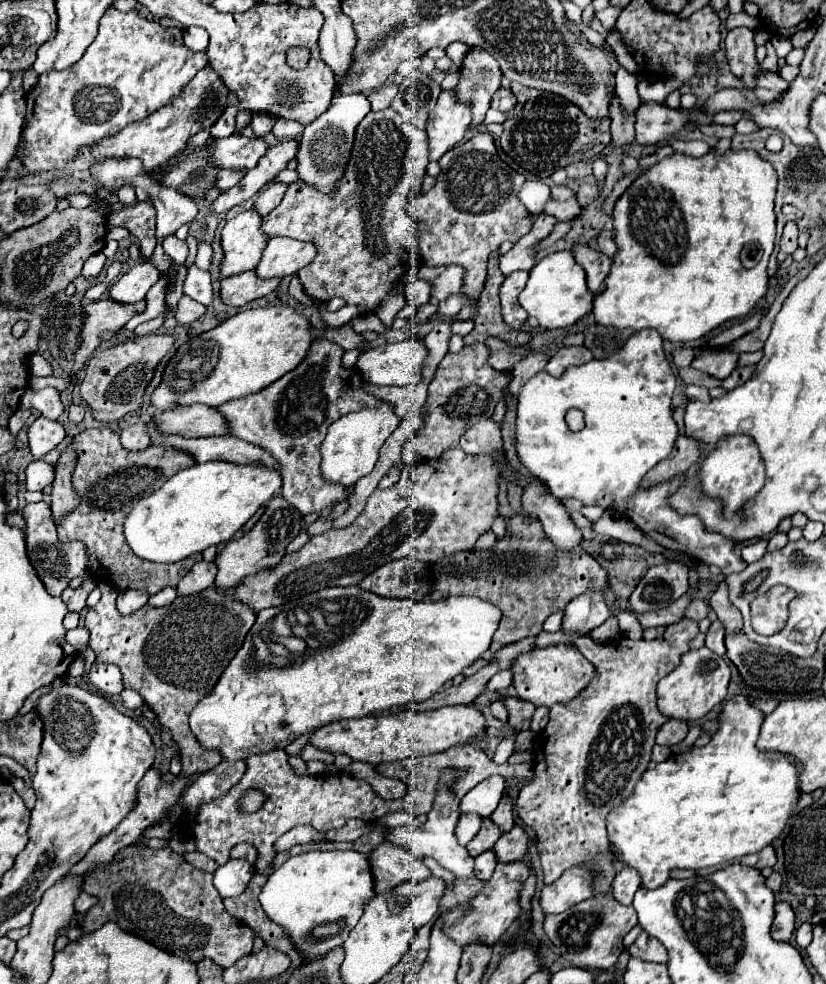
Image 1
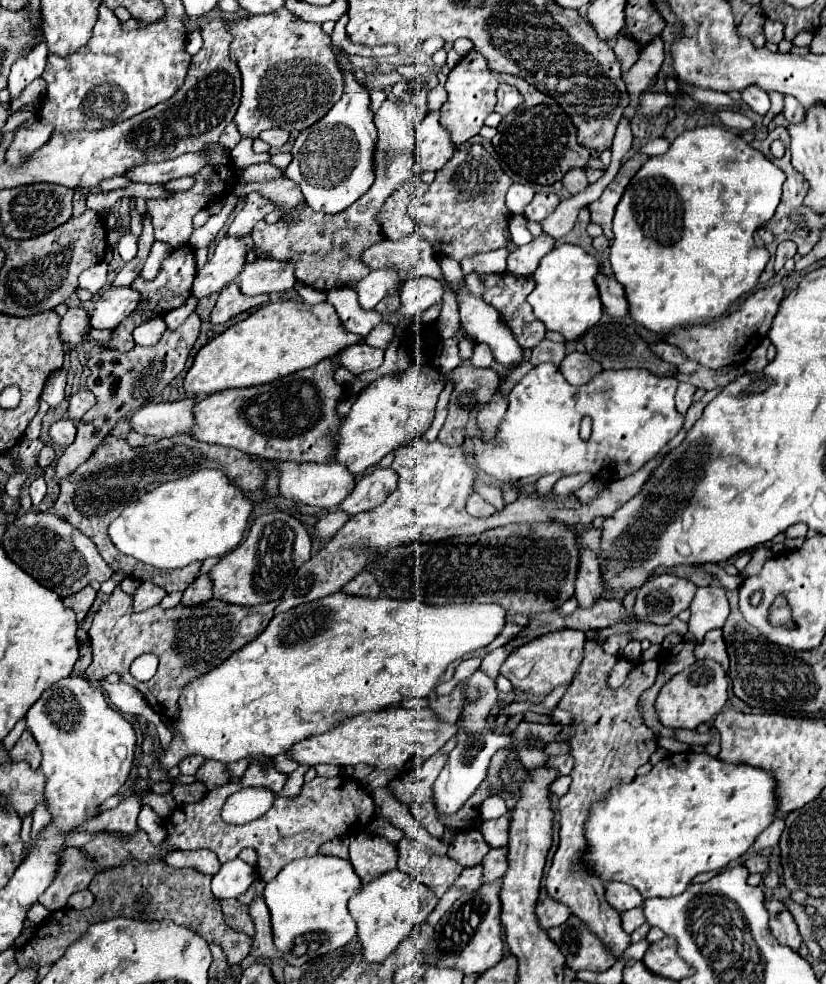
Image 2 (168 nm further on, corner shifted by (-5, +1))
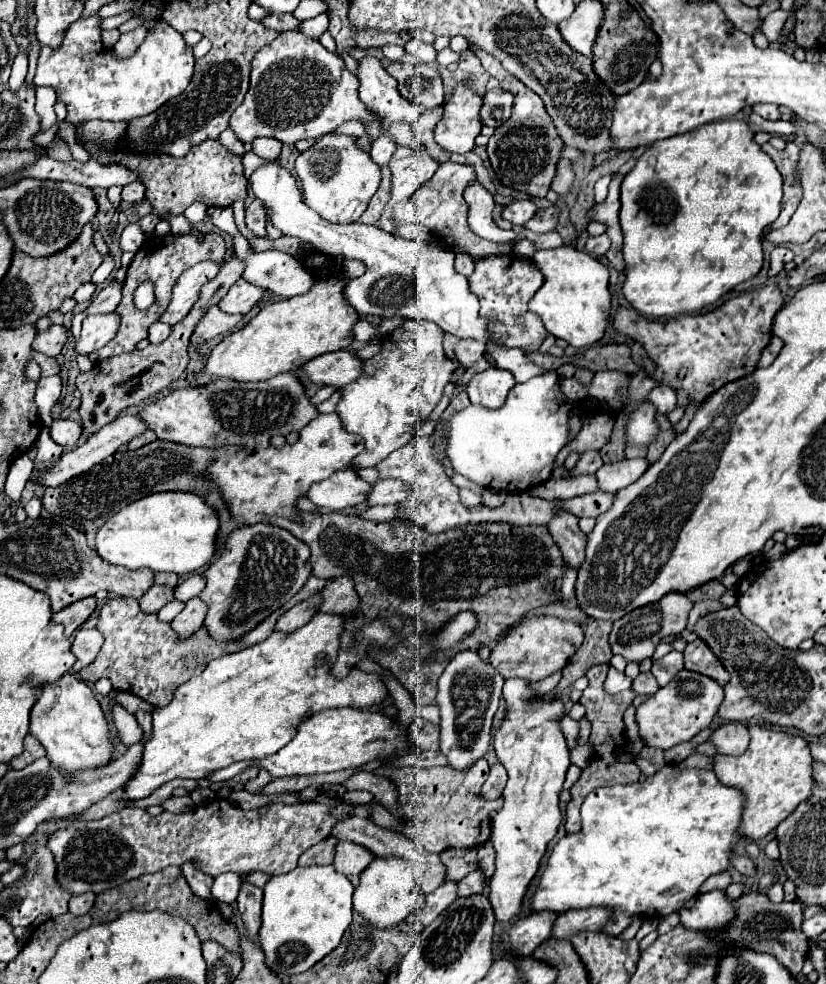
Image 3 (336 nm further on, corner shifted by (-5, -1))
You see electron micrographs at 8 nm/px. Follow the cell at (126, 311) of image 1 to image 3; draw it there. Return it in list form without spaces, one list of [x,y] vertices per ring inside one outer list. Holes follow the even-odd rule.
[[[55,324],[47,328],[45,332],[39,332],[39,336],[33,342],[33,350],[43,352],[47,356],[57,356],[61,354],[65,342],[67,342],[67,328],[63,324]]]

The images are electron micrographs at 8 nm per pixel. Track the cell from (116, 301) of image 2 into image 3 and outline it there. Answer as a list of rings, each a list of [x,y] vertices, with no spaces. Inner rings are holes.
[[[89,314],[83,320],[81,338],[75,342],[77,352],[91,354],[93,350],[99,350],[107,340],[111,340],[117,334],[119,328],[119,314]]]

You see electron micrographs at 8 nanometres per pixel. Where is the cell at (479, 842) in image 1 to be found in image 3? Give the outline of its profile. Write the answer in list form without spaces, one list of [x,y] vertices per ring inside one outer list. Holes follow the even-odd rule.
[[[447,848],[443,850],[441,862],[447,868],[447,880],[463,880],[471,870],[477,870],[479,858],[477,858],[477,848],[467,848],[467,850],[457,850],[457,848]]]

